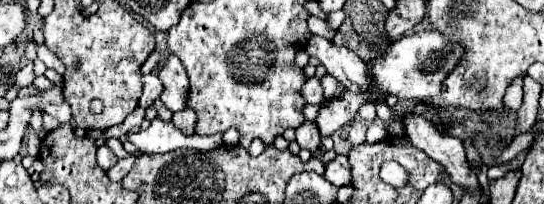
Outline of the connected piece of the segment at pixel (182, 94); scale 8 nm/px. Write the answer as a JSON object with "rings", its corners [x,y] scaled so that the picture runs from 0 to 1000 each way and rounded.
{"rings":[[[311,270],[307,319],[292,348],[292,387],[303,417],[303,446],[296,466],[303,525],[314,544],[336,544],[347,475],[347,377],[322,270]]]}

